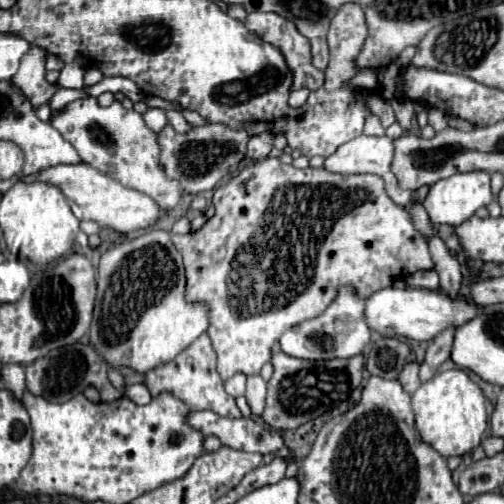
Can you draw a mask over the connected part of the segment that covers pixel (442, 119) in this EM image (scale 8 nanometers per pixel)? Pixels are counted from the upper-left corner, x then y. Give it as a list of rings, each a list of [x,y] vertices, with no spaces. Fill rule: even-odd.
[[[429,109],[429,125],[433,125],[435,131],[443,131],[447,127],[447,115],[439,109]]]

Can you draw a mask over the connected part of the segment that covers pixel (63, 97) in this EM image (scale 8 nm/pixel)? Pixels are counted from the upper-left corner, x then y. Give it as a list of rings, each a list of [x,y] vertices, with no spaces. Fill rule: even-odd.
[[[59,89],[59,91],[53,95],[49,107],[51,107],[53,111],[57,111],[57,109],[65,107],[67,103],[71,103],[71,101],[75,101],[75,99],[83,99],[83,97],[89,97],[83,89]]]

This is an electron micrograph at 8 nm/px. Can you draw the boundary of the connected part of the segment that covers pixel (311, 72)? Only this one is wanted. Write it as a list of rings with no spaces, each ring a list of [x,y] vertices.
[[[249,13],[247,19],[245,19],[245,27],[251,33],[255,33],[257,37],[261,37],[263,41],[271,43],[273,47],[277,47],[281,51],[281,55],[285,57],[287,67],[293,73],[291,91],[297,91],[297,89],[303,89],[303,87],[307,87],[309,91],[315,91],[315,89],[319,89],[323,85],[325,79],[324,71],[319,71],[319,69],[313,67],[310,43],[297,31],[297,27],[291,21],[283,19],[277,13]]]

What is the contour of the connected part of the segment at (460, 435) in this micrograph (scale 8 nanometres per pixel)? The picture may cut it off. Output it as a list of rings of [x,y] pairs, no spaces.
[[[461,369],[439,371],[413,393],[411,403],[421,439],[429,443],[441,457],[461,457],[469,453],[481,443],[481,437],[488,428],[489,413],[485,407],[485,395],[481,387],[473,383]]]

